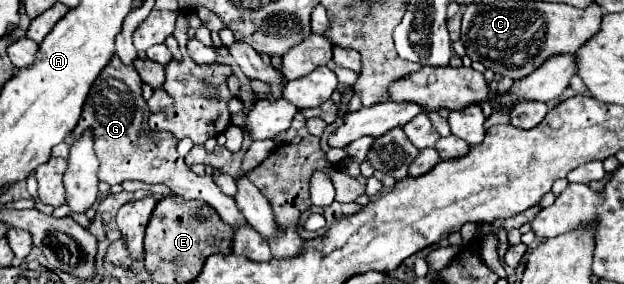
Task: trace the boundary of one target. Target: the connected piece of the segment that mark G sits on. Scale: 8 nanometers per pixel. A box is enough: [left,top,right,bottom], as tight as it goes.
[73,56,247,226]

